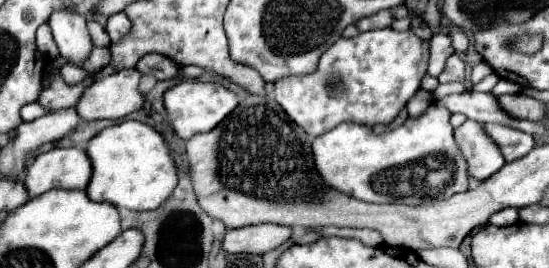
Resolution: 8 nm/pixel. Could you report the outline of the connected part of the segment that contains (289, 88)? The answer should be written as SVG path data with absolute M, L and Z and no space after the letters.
M393 28L369 30L355 38L339 38L319 60L315 72L305 76L281 78L275 82L275 100L289 114L289 118L299 124L309 136L321 136L341 122L357 122L365 126L375 124L391 124L399 110L407 106L409 98L419 90L421 78L427 72L429 60L429 44L421 42L411 30L397 32Z

